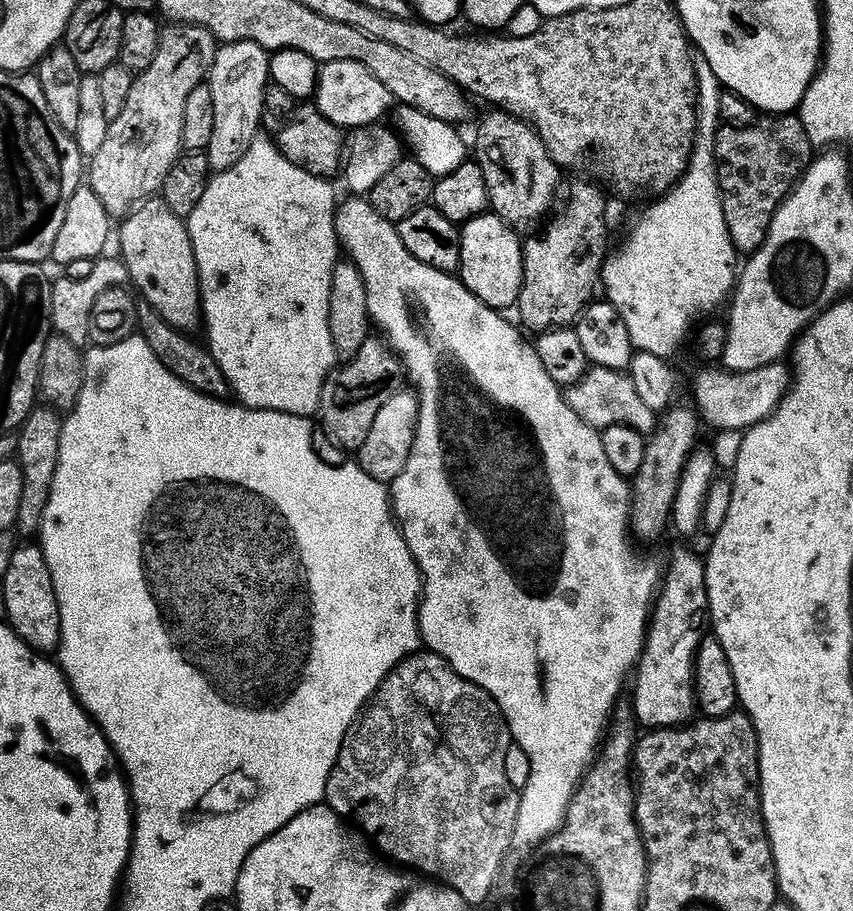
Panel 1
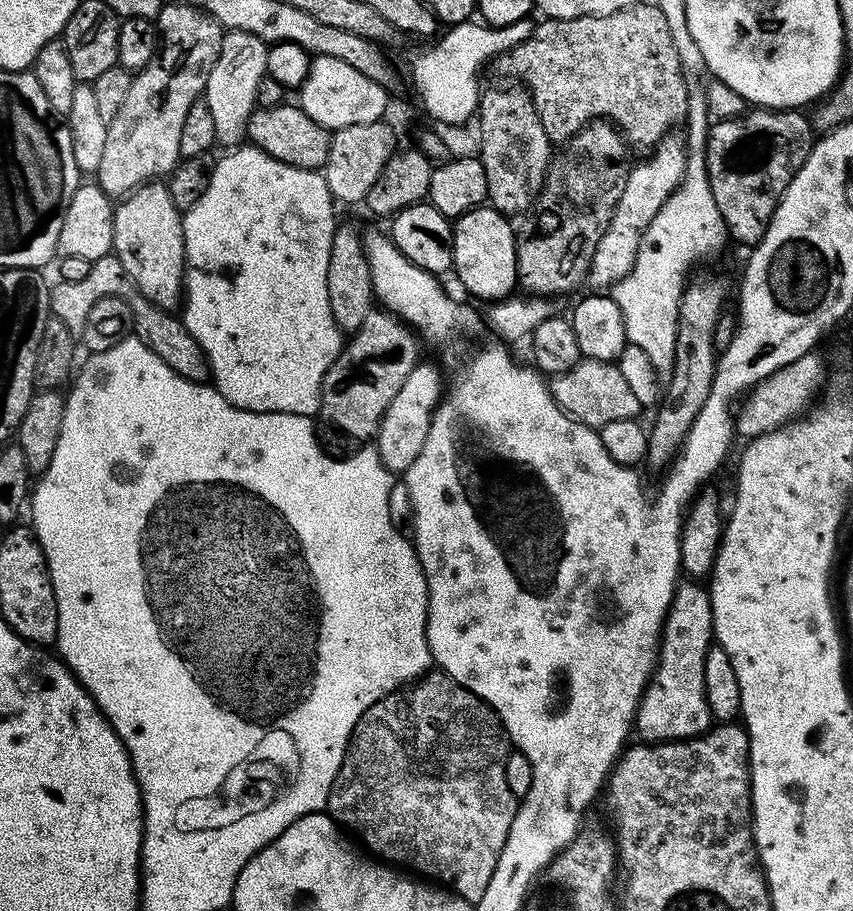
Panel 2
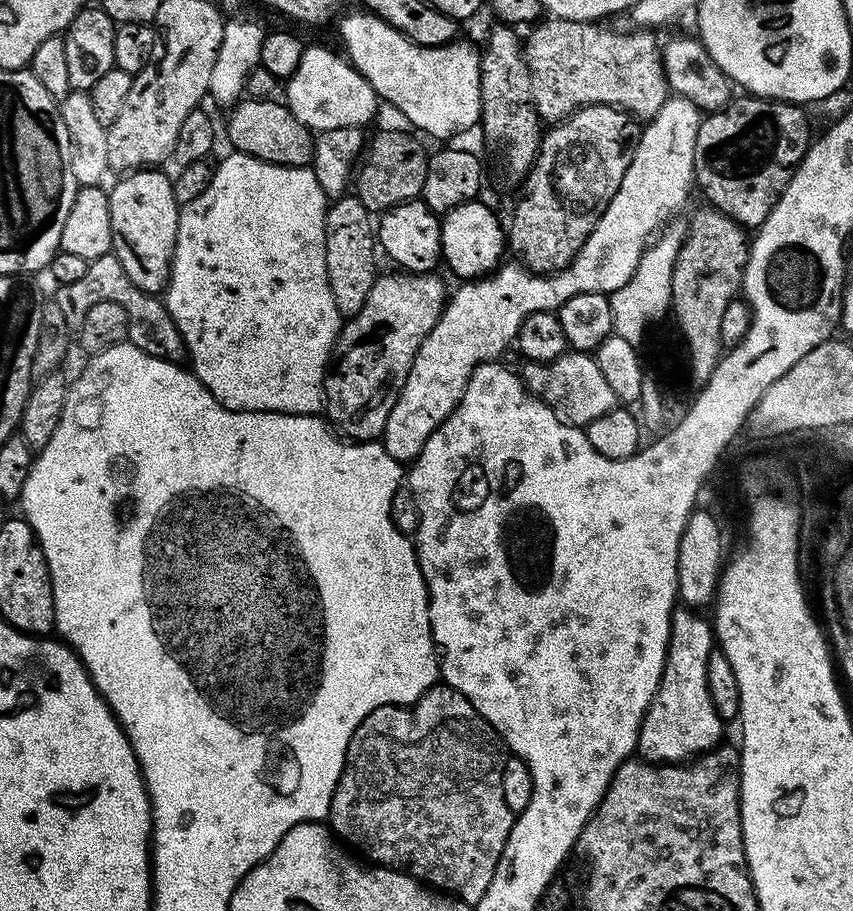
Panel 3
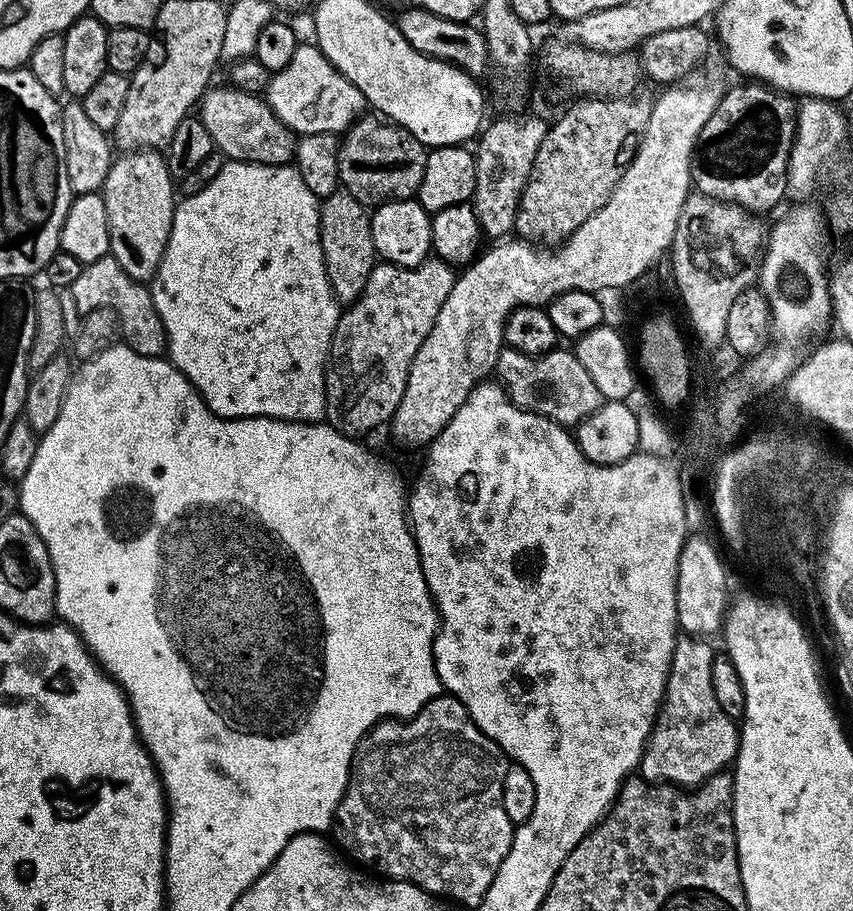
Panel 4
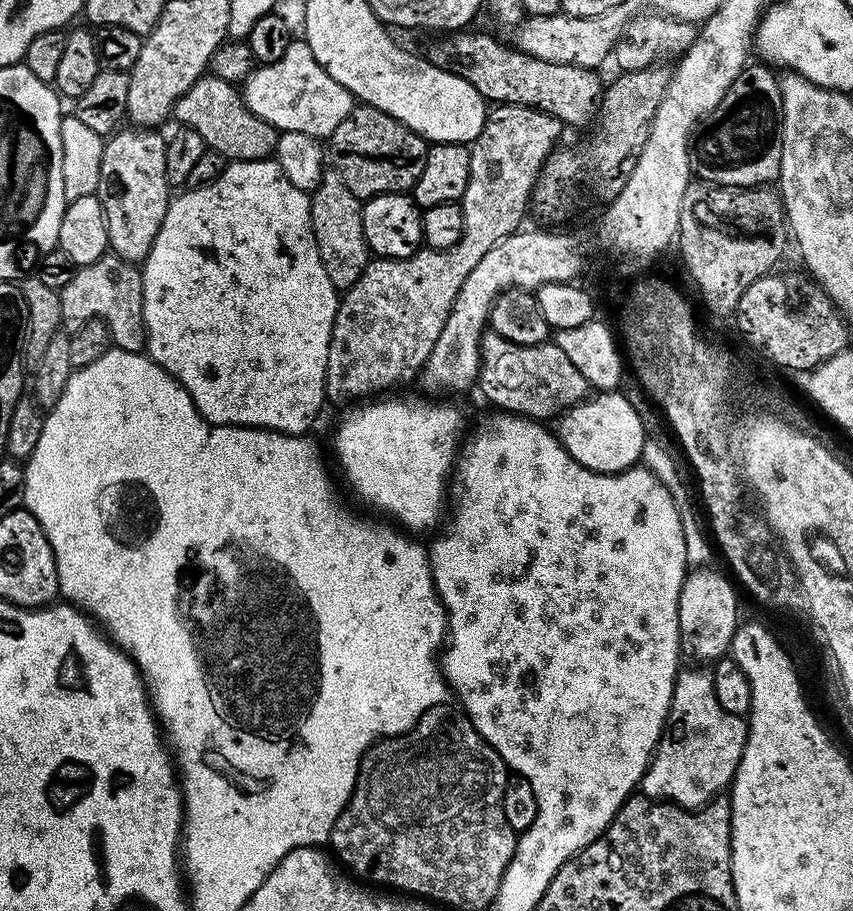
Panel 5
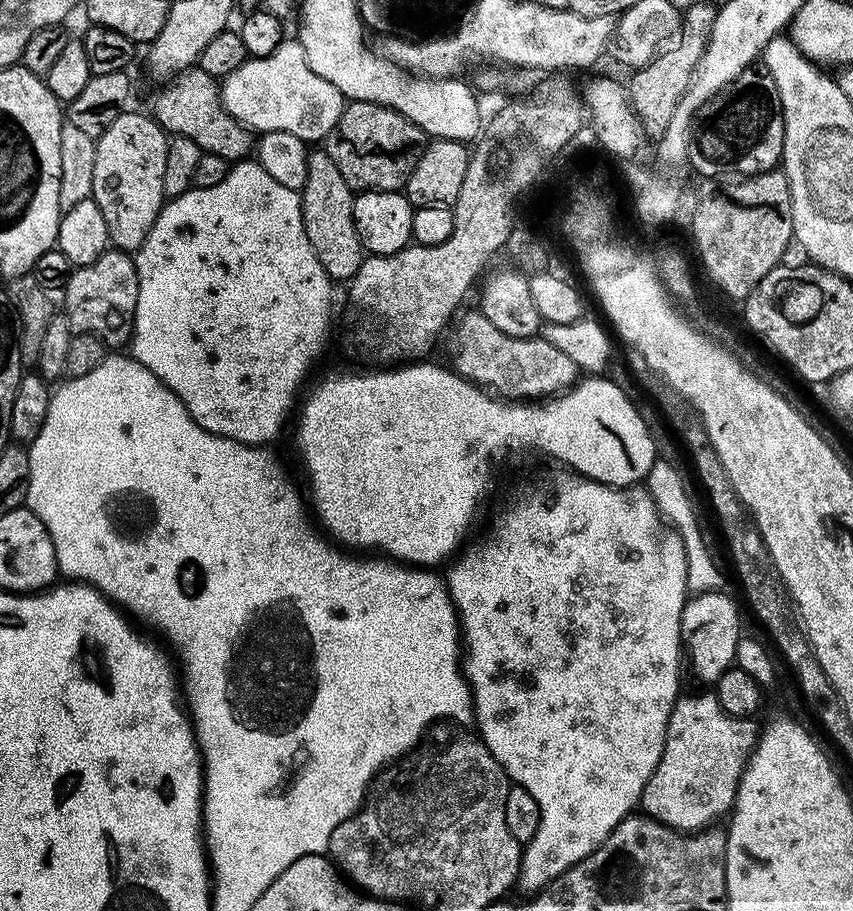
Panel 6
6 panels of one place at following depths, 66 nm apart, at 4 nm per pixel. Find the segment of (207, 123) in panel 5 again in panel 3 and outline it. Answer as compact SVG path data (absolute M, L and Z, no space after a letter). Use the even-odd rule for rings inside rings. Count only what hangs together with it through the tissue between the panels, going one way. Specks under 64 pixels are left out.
M241 99L231 109L228 116L228 140L235 151L265 160L266 163L278 164L282 167L302 168L312 163L314 133L306 127L289 110L287 103L279 99L250 100Z

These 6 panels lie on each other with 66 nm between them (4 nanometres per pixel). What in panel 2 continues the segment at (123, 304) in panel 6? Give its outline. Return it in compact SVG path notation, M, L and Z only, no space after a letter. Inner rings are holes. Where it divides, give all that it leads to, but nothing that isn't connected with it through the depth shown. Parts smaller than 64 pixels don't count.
M114 254L92 261L86 278L80 279L79 282L60 280L56 282L56 285L53 283L50 288L50 312L73 334L80 334L84 331L90 310L103 296L118 296L127 302L128 309L132 312L135 339L141 340L149 352L162 358L162 362L166 362L166 366L170 366L170 370L177 372L184 380L193 380L195 384L205 383L209 379L208 362L204 359L204 352L198 346L198 342L194 342L190 330L186 330L183 319L147 300L132 285L132 279L126 274L122 262L118 262L118 258Z

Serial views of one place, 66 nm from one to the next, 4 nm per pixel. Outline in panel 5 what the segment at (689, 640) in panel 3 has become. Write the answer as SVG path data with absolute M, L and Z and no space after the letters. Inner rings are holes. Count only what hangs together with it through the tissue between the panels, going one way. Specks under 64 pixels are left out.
M681 667L676 674L664 732L639 782L639 791L651 800L663 800L680 808L702 808L731 785L747 741L747 719L718 706L711 671Z

